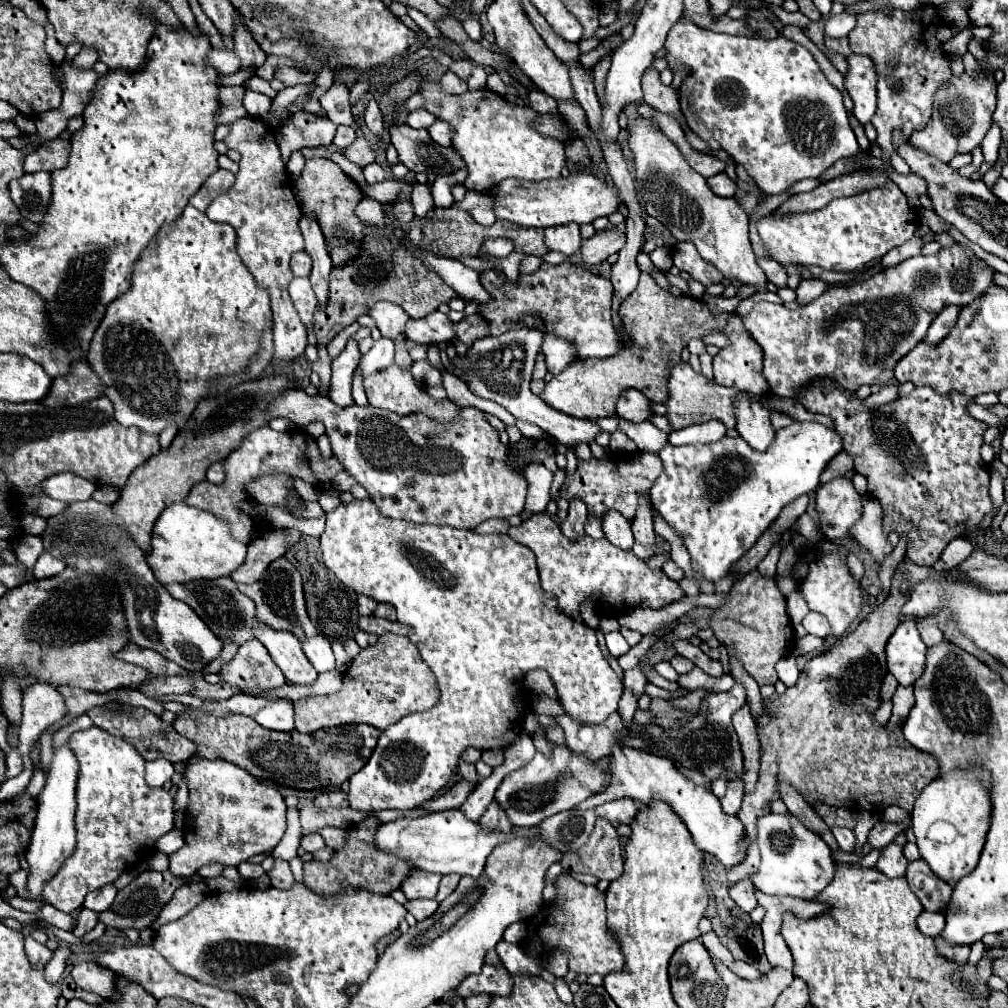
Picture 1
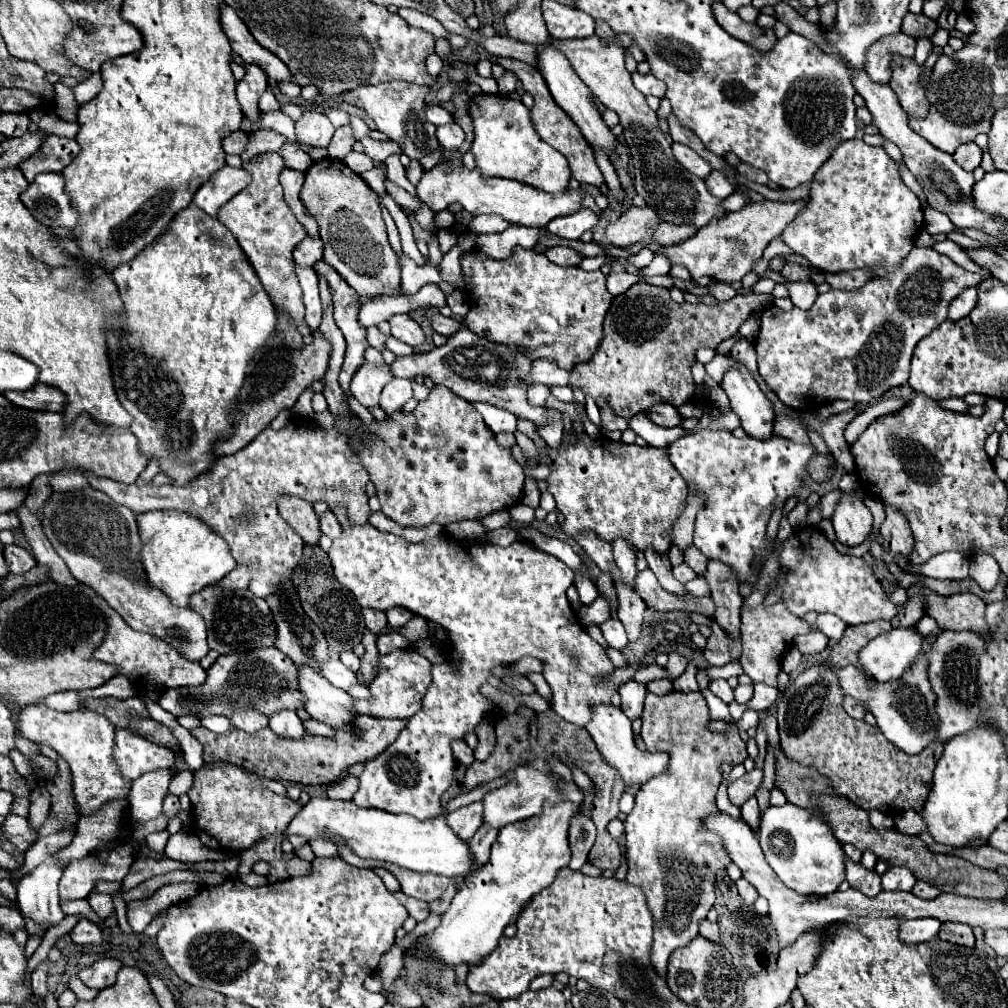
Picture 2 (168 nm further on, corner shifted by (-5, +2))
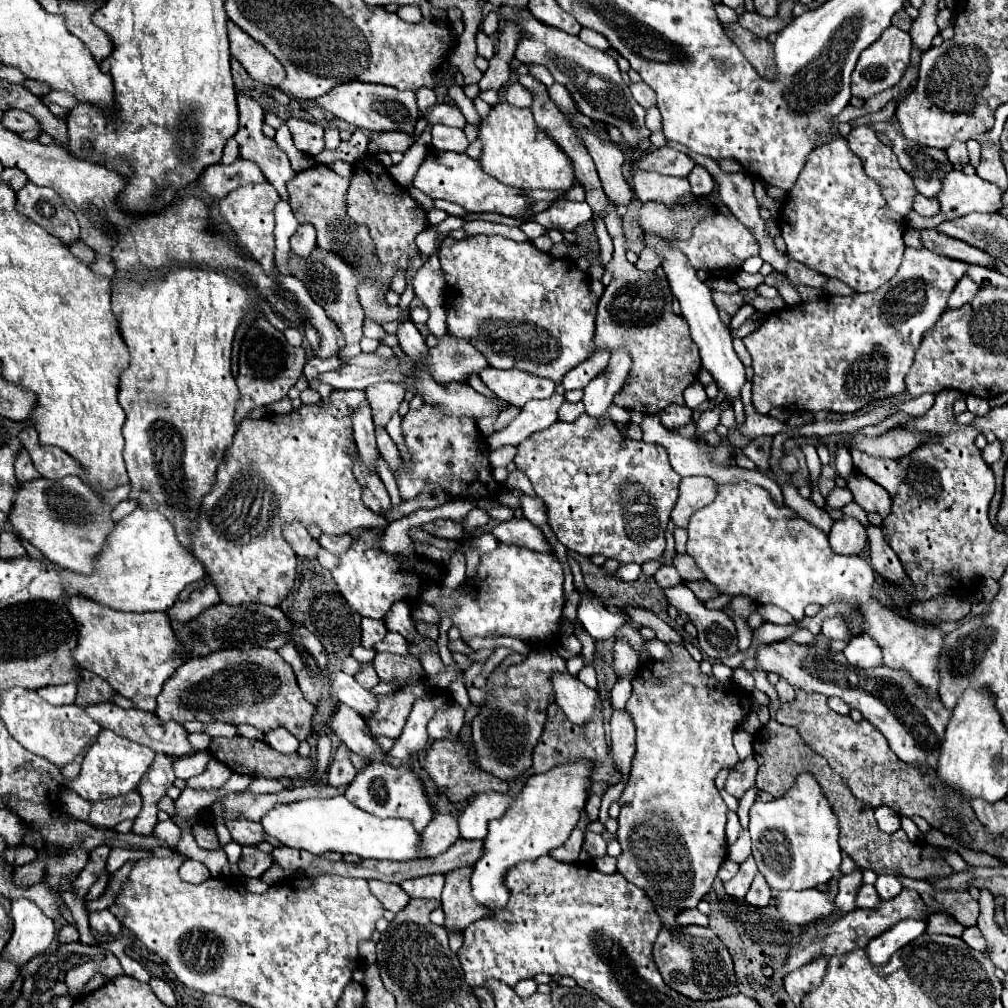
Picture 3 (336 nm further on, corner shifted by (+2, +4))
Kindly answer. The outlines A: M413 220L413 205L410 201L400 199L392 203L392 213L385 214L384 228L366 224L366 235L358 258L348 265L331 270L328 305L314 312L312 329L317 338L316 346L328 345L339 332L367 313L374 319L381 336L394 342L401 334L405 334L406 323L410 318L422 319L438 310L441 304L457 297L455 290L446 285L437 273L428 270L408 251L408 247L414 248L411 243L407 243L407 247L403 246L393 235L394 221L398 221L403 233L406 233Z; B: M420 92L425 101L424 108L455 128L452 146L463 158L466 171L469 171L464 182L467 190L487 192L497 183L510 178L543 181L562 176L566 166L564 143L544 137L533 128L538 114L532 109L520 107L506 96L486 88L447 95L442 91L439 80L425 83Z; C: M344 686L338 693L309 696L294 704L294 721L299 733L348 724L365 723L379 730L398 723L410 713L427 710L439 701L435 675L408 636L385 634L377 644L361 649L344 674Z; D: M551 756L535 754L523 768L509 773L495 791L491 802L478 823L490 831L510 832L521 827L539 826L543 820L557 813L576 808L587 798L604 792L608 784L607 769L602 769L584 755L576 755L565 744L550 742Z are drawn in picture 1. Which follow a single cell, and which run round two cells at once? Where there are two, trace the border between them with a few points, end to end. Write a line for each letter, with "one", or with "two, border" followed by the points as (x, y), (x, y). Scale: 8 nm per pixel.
A: two, border (368, 312), (379, 300), (386, 300), (400, 306), (409, 318)
B: one
C: one
D: two, border (494, 802), (499, 805), (514, 828)

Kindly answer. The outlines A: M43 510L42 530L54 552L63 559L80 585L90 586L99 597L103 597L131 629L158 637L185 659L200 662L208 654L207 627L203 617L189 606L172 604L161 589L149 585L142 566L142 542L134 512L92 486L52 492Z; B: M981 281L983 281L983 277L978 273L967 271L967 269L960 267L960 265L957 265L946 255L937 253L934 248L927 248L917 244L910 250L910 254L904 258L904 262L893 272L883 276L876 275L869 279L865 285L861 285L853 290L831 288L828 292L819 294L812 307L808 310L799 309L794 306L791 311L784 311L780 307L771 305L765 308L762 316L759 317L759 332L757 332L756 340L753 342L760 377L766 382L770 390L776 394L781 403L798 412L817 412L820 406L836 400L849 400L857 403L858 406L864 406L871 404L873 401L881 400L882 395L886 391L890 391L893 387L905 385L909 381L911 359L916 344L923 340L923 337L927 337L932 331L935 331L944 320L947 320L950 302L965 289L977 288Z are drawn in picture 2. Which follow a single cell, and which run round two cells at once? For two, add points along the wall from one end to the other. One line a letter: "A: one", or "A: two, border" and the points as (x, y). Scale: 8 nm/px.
A: one
B: one

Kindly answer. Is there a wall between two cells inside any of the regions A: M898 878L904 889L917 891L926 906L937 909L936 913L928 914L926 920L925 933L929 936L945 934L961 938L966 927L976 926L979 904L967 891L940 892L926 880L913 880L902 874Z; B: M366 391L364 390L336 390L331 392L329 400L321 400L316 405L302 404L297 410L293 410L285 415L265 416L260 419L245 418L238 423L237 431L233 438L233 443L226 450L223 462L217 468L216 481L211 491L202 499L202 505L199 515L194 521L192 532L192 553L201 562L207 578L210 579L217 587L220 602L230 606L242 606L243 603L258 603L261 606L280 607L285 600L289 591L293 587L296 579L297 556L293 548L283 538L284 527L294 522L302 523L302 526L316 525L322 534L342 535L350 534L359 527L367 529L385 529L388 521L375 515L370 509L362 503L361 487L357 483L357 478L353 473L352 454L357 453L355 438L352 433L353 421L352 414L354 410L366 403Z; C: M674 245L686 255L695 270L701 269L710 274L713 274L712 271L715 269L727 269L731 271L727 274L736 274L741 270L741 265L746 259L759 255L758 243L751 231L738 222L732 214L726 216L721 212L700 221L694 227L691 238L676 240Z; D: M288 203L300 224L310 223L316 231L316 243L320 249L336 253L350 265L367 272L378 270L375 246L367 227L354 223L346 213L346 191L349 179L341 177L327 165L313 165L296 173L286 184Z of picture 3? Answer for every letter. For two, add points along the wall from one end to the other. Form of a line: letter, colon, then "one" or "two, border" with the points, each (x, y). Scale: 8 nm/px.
A: two, border (937, 911), (940, 910), (950, 914), (965, 927)
B: one
C: one
D: one

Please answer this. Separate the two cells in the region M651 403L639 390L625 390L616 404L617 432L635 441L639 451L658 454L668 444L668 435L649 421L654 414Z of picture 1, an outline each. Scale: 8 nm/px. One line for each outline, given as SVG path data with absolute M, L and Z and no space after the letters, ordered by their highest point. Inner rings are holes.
M625 390L616 404L617 416L633 423L647 422L654 414L651 403L639 390Z
M618 417L619 426L617 432L621 431L632 439L637 444L639 451L647 452L648 454L658 454L662 447L668 444L668 435L664 431L660 431L650 421L633 423Z

